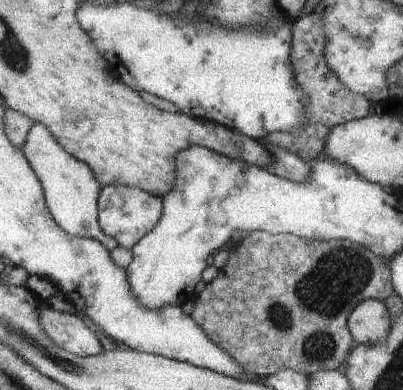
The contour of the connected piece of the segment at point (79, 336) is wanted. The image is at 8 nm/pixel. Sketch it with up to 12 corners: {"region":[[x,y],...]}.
{"region":[[44,304],[38,322],[54,344],[77,357],[104,351],[77,314]]}

